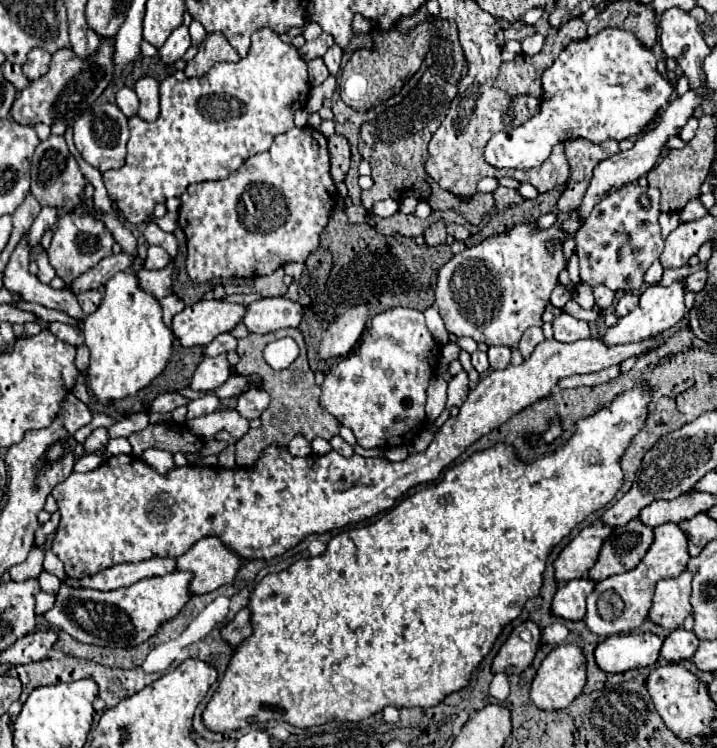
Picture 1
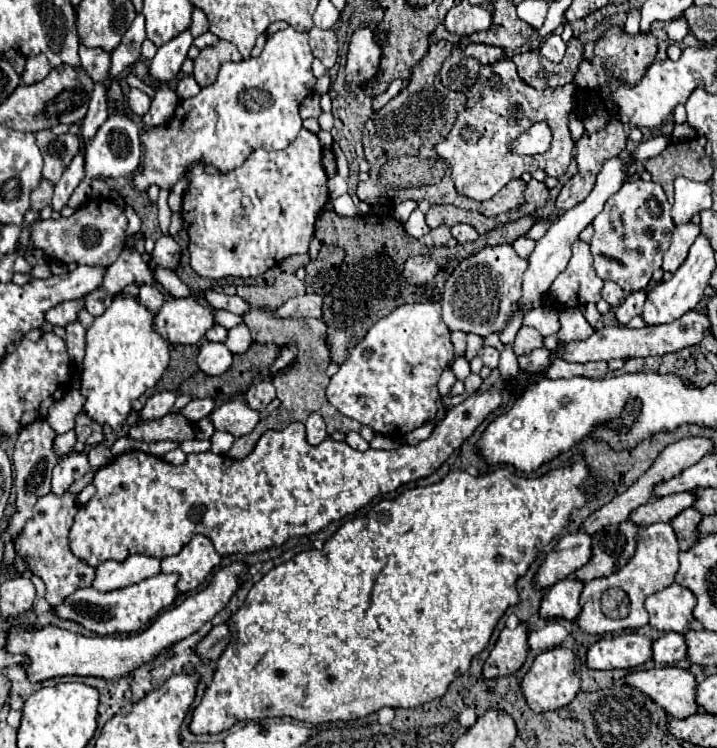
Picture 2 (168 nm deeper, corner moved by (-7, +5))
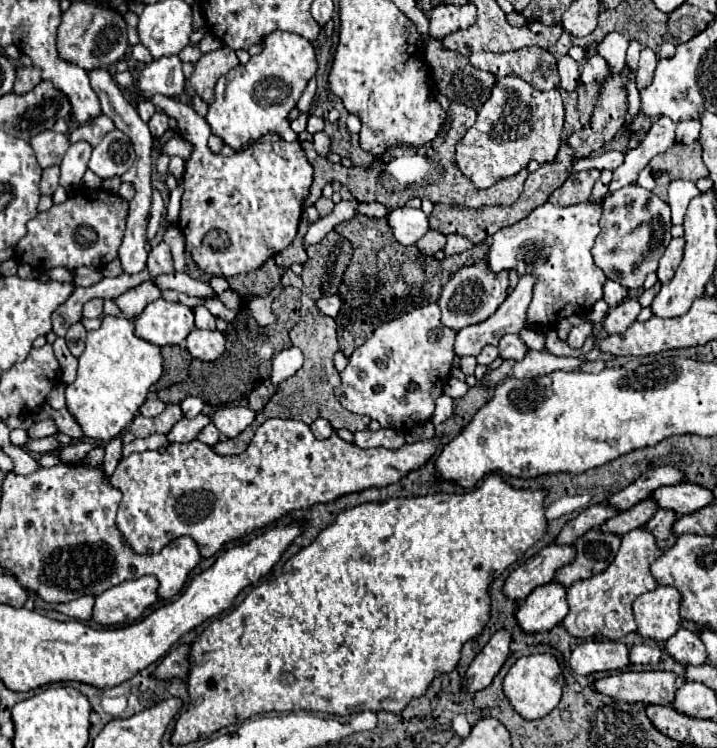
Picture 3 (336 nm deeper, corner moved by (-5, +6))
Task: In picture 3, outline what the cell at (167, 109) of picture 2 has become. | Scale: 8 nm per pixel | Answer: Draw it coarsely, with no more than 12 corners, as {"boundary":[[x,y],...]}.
{"boundary":[[155,113],[149,119],[149,129],[159,139],[169,129],[169,117]]}

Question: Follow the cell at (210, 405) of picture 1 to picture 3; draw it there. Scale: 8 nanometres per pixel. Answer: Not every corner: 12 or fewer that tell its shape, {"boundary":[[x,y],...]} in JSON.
{"boundary":[[199,397],[181,401],[185,417],[197,417],[203,409]]}

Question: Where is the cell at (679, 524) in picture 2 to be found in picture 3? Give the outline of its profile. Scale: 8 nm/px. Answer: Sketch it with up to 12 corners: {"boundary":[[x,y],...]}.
{"boundary":[[659,509],[645,525],[661,549],[677,543],[675,511]]}

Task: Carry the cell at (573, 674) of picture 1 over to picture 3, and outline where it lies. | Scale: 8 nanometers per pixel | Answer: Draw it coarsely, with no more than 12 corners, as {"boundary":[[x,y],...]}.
{"boundary":[[551,653],[515,661],[503,693],[523,719],[551,713],[565,677]]}

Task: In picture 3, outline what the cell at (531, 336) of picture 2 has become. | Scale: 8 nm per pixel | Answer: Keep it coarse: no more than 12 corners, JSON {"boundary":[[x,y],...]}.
{"boundary":[[519,333],[501,339],[499,355],[521,361],[527,355]]}

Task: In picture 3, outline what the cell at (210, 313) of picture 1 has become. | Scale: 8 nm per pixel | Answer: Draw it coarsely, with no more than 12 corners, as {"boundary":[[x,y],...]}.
{"boundary":[[165,299],[135,317],[135,333],[159,347],[181,345],[193,309]]}

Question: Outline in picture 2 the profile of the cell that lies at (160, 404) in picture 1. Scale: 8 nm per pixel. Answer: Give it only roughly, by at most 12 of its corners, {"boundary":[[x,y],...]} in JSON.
{"boundary":[[159,392],[145,402],[139,416],[157,420],[171,412],[173,392]]}

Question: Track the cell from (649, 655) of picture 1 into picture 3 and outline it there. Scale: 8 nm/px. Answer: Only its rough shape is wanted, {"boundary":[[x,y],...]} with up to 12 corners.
{"boundary":[[585,641],[569,663],[579,675],[629,665],[621,641]]}

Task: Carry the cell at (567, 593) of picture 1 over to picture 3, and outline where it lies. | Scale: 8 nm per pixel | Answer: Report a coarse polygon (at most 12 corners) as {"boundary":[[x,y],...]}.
{"boundary":[[551,581],[517,609],[523,631],[549,631],[569,613],[567,591]]}

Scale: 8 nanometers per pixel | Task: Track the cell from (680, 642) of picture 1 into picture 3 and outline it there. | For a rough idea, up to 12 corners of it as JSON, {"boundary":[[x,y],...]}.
{"boundary":[[633,645],[631,663],[657,665],[667,657],[655,645]]}

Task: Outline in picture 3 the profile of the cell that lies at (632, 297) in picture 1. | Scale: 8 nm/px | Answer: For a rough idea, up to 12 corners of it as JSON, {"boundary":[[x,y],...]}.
{"boundary":[[625,297],[603,321],[609,335],[625,333],[636,321],[641,305]]}

